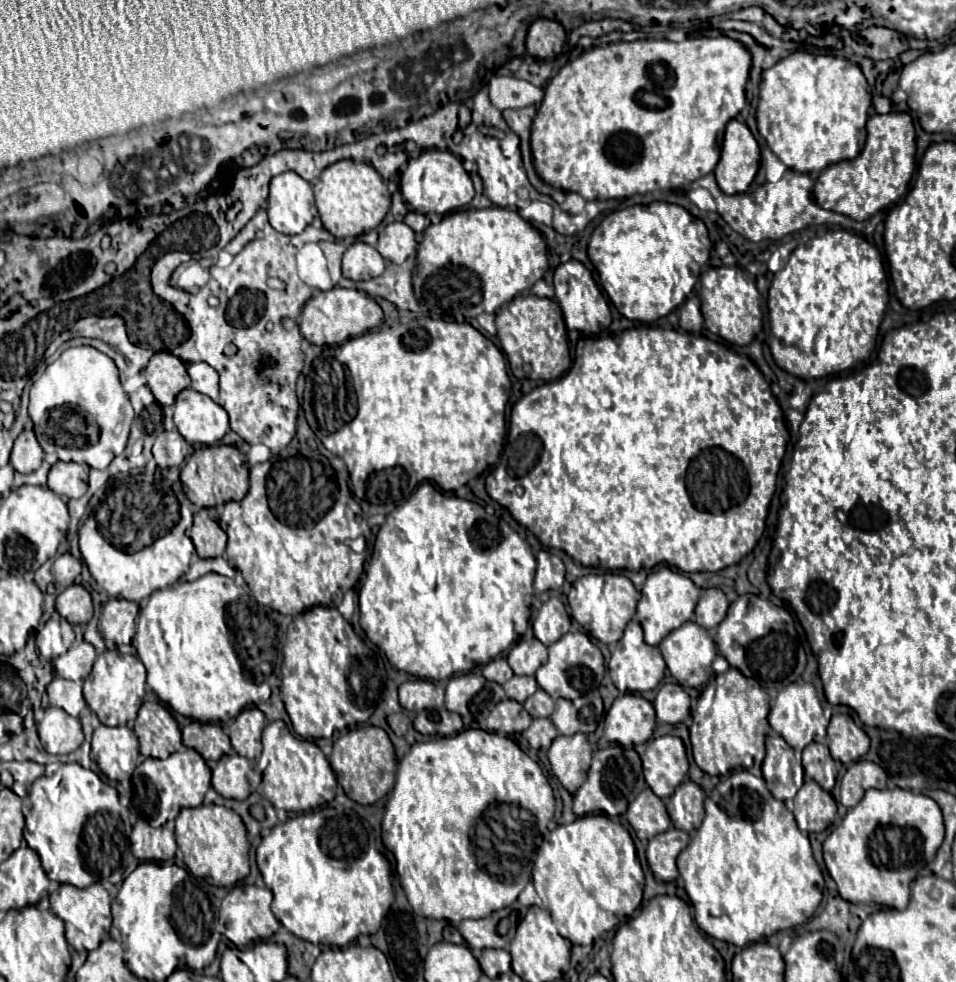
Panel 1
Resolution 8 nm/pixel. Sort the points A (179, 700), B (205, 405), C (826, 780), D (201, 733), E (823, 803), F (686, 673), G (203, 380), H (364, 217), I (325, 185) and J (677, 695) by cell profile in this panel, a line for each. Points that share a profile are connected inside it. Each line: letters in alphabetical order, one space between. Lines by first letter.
A
B
C
D
E
F
G
H I
J

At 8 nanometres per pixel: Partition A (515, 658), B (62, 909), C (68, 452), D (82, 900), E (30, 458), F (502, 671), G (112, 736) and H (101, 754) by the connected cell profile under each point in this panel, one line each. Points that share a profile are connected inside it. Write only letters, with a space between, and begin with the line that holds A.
A
B D
C
E
F
G H

